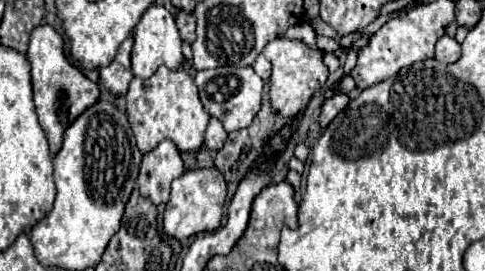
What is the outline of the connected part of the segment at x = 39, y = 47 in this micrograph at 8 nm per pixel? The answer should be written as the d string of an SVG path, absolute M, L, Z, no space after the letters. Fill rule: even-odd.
M41 25L33 29L29 39L29 63L31 63L31 85L33 85L33 101L37 107L39 123L47 133L51 155L55 155L63 145L63 133L73 121L95 105L99 99L99 85L89 81L77 67L73 67L63 53L63 39L51 25Z

